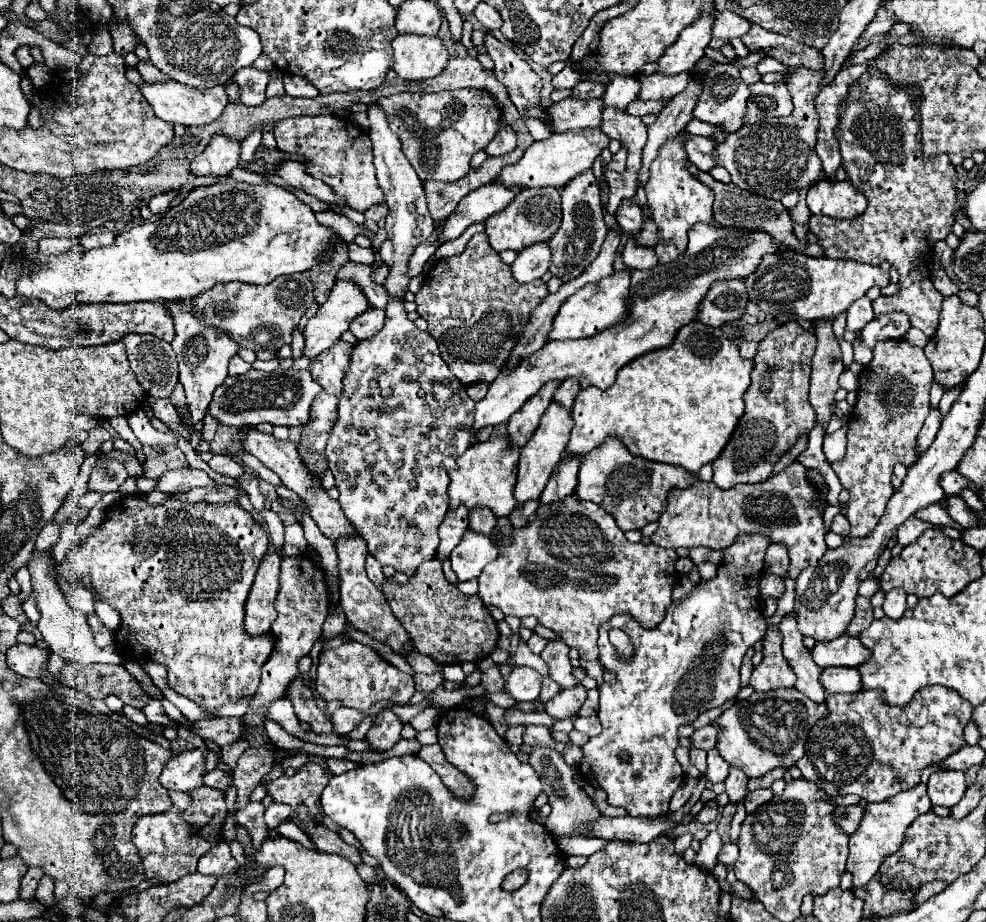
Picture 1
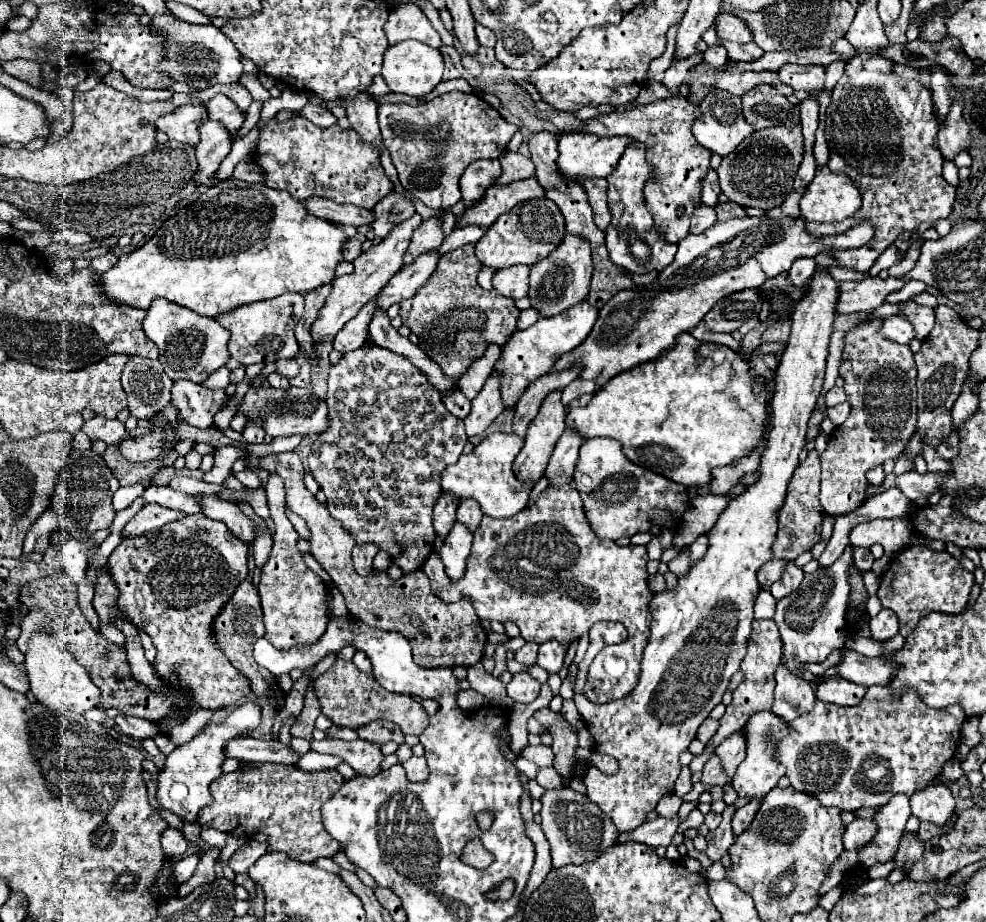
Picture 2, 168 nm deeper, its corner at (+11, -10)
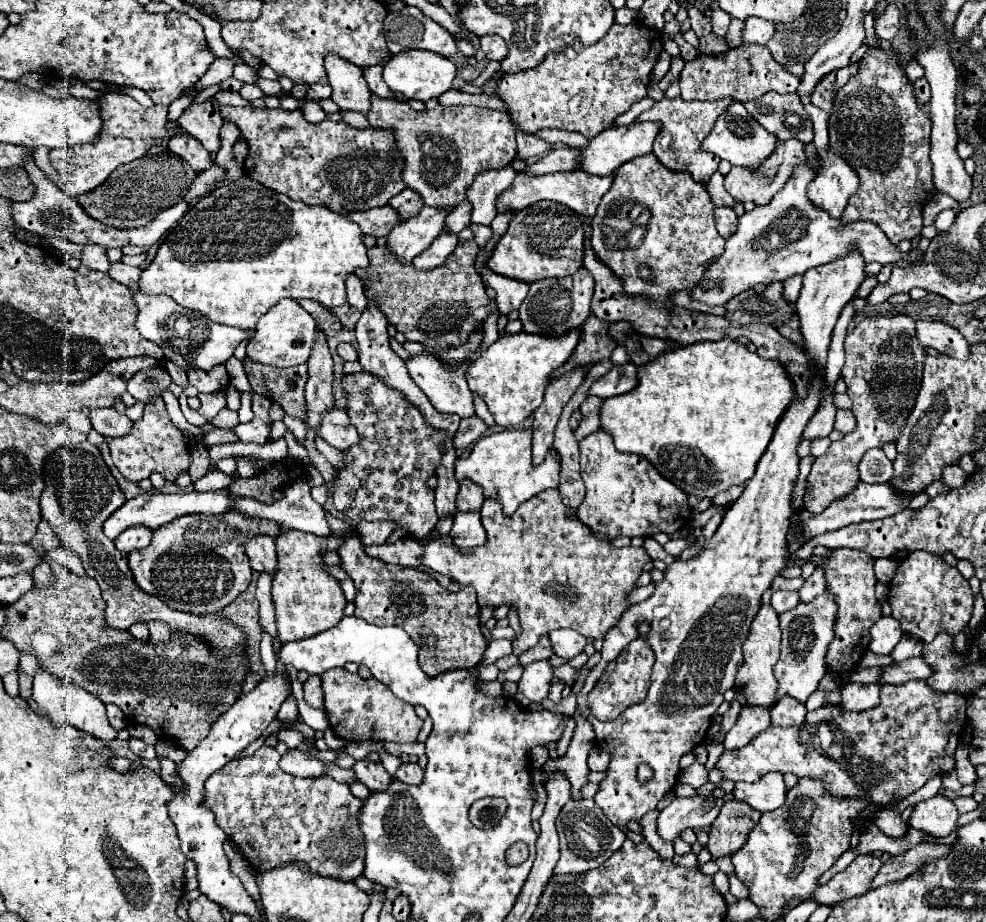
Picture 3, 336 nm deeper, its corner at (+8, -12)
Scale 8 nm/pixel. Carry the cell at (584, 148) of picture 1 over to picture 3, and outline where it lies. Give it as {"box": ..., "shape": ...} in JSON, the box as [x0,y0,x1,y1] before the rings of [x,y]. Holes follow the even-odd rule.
{"box":[577,122,659,176],"shape":[[[637,122],[637,124],[629,124],[629,126],[621,126],[621,128],[607,128],[601,134],[589,138],[589,144],[585,148],[579,148],[577,164],[587,174],[611,176],[627,160],[651,152],[657,132],[659,132],[659,124],[655,124],[655,122]]]}

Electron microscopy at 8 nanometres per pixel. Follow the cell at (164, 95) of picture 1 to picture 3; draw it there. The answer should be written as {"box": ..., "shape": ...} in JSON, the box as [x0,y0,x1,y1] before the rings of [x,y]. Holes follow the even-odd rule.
{"box":[169,132,211,172],"shape":[[[187,132],[171,136],[169,150],[175,152],[177,156],[181,156],[183,160],[187,160],[193,166],[195,172],[201,172],[201,170],[205,170],[205,168],[211,166],[209,152],[203,148],[203,144],[195,136],[191,136]]]}

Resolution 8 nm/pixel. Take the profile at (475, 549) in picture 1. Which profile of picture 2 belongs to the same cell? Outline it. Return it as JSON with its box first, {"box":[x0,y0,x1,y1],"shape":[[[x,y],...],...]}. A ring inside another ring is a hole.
{"box":[438,522,472,580],"shape":[[[456,522],[444,542],[444,546],[438,550],[440,556],[442,556],[442,562],[446,566],[446,574],[452,578],[452,580],[458,580],[462,578],[464,574],[464,568],[466,568],[466,558],[470,556],[470,548],[472,548],[472,532]]]}

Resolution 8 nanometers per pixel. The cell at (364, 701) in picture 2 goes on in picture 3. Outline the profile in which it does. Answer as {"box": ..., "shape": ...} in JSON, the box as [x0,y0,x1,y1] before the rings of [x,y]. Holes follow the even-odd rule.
{"box":[323,668,423,742],"shape":[[[331,668],[323,676],[323,692],[325,692],[325,712],[331,728],[343,740],[381,740],[381,742],[415,742],[423,720],[415,714],[415,708],[393,696],[379,680],[361,678],[359,674],[351,674],[345,668]]]}

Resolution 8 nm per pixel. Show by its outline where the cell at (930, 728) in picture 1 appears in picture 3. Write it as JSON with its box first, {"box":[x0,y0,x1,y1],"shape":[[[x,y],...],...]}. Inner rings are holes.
{"box":[717,680,967,806],"shape":[[[911,680],[903,686],[881,686],[879,706],[867,712],[847,712],[839,706],[821,706],[807,712],[807,718],[799,726],[781,728],[769,726],[741,748],[739,752],[723,752],[717,760],[717,768],[723,772],[723,780],[733,782],[755,782],[769,772],[793,772],[799,778],[817,778],[825,784],[825,790],[835,798],[869,798],[879,806],[889,806],[901,798],[917,792],[933,776],[945,774],[955,768],[955,750],[961,740],[961,732],[967,728],[967,698],[963,696],[943,696],[931,692],[925,680]],[[833,744],[841,744],[841,758],[831,756]]]}

